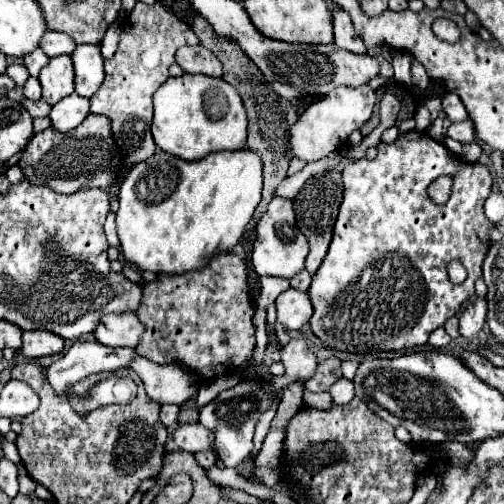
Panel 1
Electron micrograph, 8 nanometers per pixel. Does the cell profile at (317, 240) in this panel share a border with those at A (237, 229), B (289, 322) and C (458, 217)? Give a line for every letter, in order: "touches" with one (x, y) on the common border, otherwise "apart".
A: apart
B: apart
C: touches (333, 225)

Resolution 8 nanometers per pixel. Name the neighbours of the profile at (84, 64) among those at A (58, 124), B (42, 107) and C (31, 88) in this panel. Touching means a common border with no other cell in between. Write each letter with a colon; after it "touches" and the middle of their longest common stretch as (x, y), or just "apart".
A: touches (81, 96)
B: apart
C: apart

